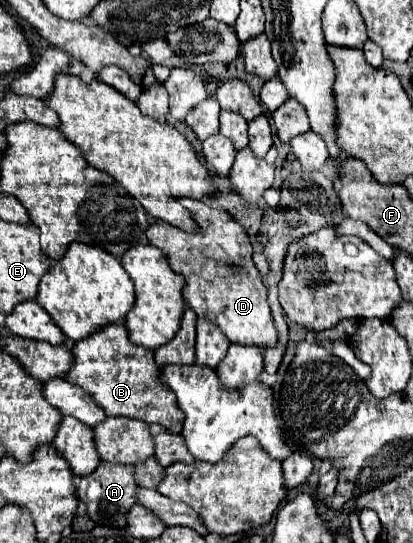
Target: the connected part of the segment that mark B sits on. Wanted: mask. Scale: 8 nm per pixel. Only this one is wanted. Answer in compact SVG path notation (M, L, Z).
M110 324L90 338L76 342L72 354L76 362L66 380L84 388L104 408L106 416L126 416L146 424L156 422L180 434L184 414L180 414L172 390L156 382L156 378L160 378L160 368L154 362L154 350L132 344L124 324Z

